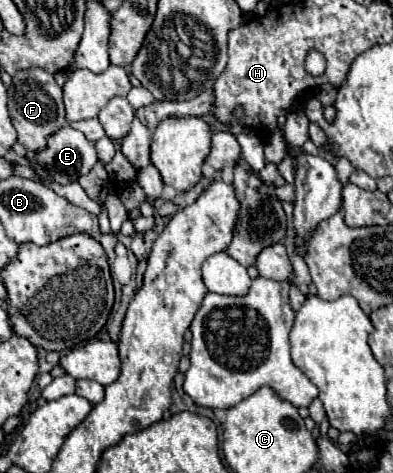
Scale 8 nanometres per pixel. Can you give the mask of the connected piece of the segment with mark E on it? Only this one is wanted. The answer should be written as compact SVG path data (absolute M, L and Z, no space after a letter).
M66 124L58 134L50 136L46 150L34 154L34 162L40 178L70 184L76 182L78 176L88 174L98 162L98 156L94 144L86 142L82 132Z

